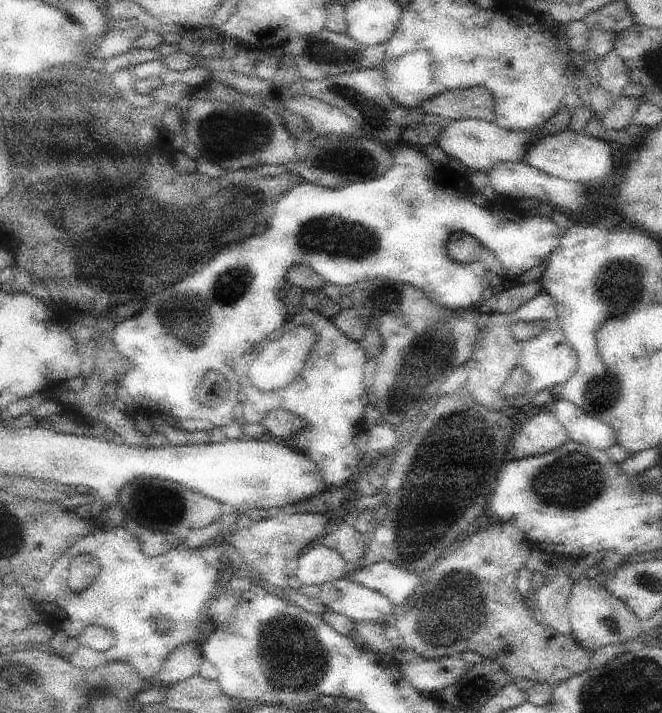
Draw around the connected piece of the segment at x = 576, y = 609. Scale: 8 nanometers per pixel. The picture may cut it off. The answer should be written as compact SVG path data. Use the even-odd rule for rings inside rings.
M586 574L574 583L568 600L568 614L573 638L588 650L596 651L602 646L628 642L638 638L642 632L642 622L638 620L636 614L622 600L618 600L607 586L587 578Z

